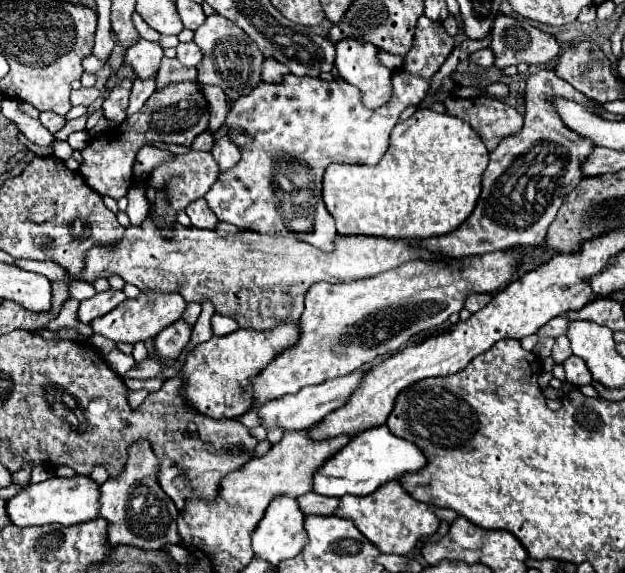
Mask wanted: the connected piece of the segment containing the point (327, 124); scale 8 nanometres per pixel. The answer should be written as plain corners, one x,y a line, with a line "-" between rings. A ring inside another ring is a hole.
288,73
286,77
282,77
282,81
278,85
260,83
246,97
240,97
238,101
234,101
232,109
226,115
224,127
228,127
230,141
234,141
240,147
241,159
232,169
218,175
216,185
212,185
212,189
204,197
208,201
208,207
216,213
216,217
220,221
232,223
240,229
250,229
250,231
260,231
260,233
276,233
276,235
284,235
284,237
292,233
292,237
296,237
300,241
308,241
310,245
314,245
322,251
330,251
334,247
334,237
336,237
334,217
330,217
326,213
326,205
322,199
312,199
312,193
318,191
322,185
322,175
324,175
326,167
332,163
332,159
334,159
334,163
376,165
388,149
388,137
390,137
390,131
394,129
394,125
398,123
400,113
410,105
418,105
426,97
428,87
430,87
430,83
424,81
422,77
408,75
408,73
394,73
390,101
386,105
370,111
360,103
360,91
354,85
346,85
346,81
342,81
342,79
322,81
320,77
308,77
308,75
298,77
298,75
-
288,157
296,159
296,161
304,161
304,163
280,161
280,159
288,159
-
300,165
306,167
306,169
302,169
306,173
306,181
304,181
306,187
304,187
304,191
300,191
300,199
276,199
274,175
288,177
292,171
300,171
298,169
-
294,217
310,219
312,231
306,231
306,233
292,231
288,221

